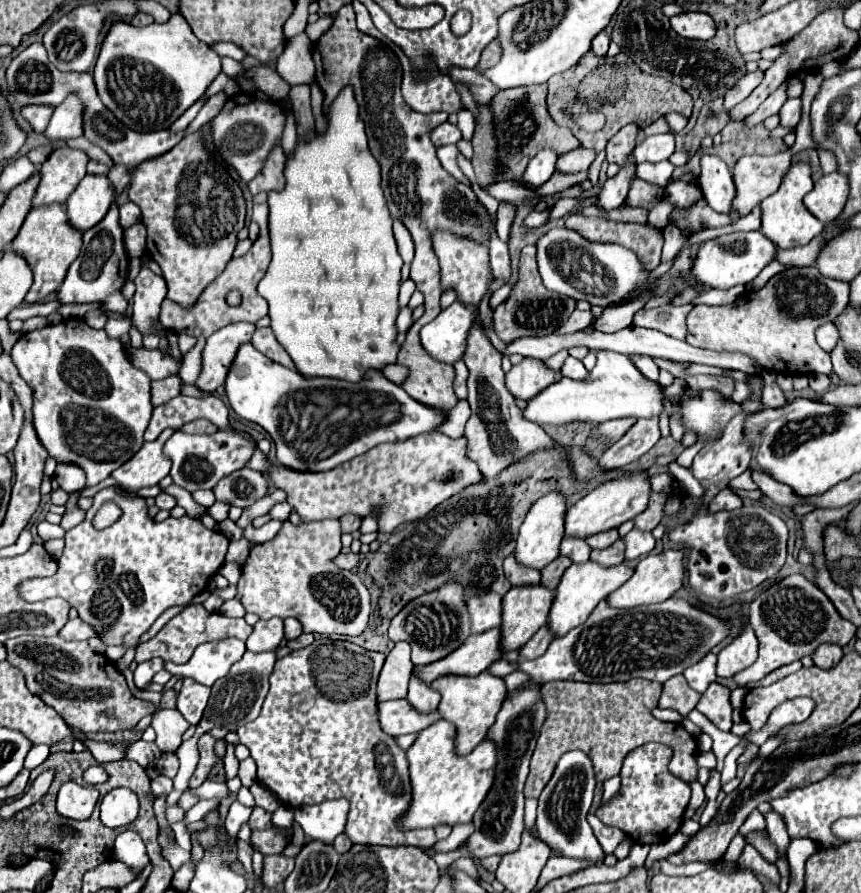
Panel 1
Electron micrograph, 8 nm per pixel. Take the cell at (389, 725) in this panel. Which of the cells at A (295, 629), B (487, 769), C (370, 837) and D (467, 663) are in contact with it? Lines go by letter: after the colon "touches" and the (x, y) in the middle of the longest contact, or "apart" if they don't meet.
A: apart
B: touches (428, 725)
C: touches (380, 725)
D: apart

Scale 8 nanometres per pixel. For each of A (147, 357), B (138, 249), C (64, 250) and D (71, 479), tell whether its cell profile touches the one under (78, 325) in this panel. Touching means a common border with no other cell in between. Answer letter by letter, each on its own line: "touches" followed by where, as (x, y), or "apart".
A: touches (136, 367)
B: apart
C: apart
D: touches (80, 466)

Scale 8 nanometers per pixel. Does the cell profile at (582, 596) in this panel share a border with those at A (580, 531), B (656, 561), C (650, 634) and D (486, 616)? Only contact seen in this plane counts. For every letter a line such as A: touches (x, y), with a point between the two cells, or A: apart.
A: apart
B: touches (622, 583)
C: touches (583, 622)
D: apart

